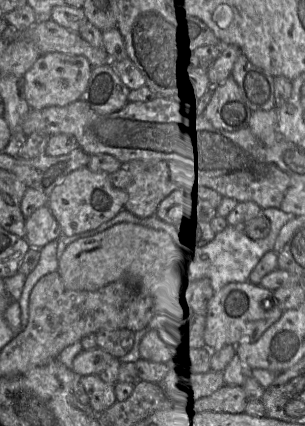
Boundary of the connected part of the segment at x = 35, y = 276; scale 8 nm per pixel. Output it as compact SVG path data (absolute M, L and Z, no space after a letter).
M51 241L39 249L39 262L34 270L26 275L22 294L17 302L21 308L21 325L26 326L29 318L29 296L33 286L46 274L58 271L57 241Z

